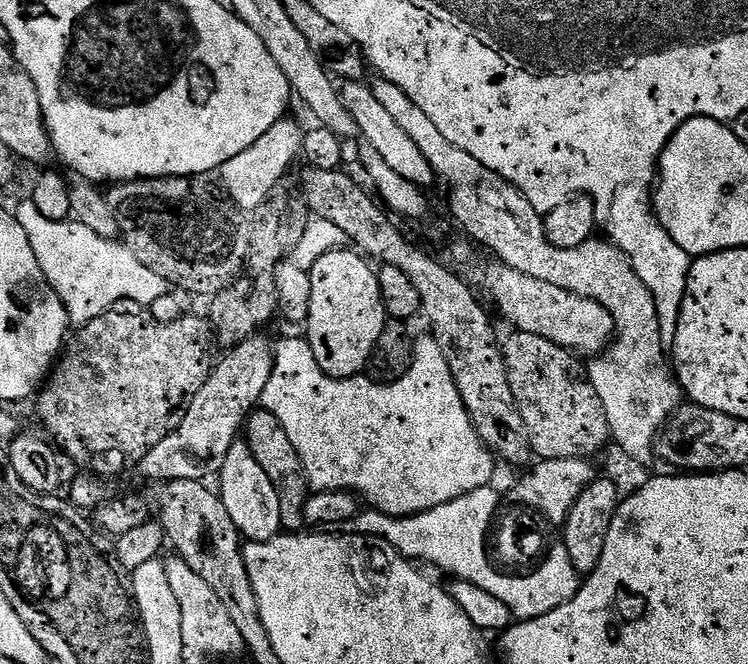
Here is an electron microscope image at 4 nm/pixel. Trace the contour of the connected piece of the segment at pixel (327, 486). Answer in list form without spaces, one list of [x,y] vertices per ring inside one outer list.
[[[425,334],[421,340],[415,341],[410,370],[402,379],[393,384],[378,384],[374,380],[369,380],[364,374],[350,376],[347,380],[338,380],[334,376],[327,376],[318,366],[318,362],[312,353],[312,347],[304,338],[284,340],[281,344],[277,343],[274,351],[276,354],[274,370],[270,374],[270,382],[266,382],[266,390],[262,390],[260,404],[263,411],[274,414],[274,418],[278,418],[278,422],[282,422],[282,430],[286,430],[290,442],[294,442],[294,450],[298,450],[298,458],[304,467],[304,477],[308,479],[309,485],[315,491],[342,490],[343,492],[354,492],[369,509],[387,516],[413,516],[414,514],[422,514],[426,510],[434,510],[434,506],[454,502],[454,498],[462,498],[462,494],[470,494],[479,488],[487,488],[493,483],[492,475],[496,472],[497,461],[494,459],[492,451],[485,446],[482,438],[476,433],[476,427],[472,425],[470,414],[462,402],[462,394],[458,390],[450,366],[446,362],[446,354],[442,354],[435,336]]]

